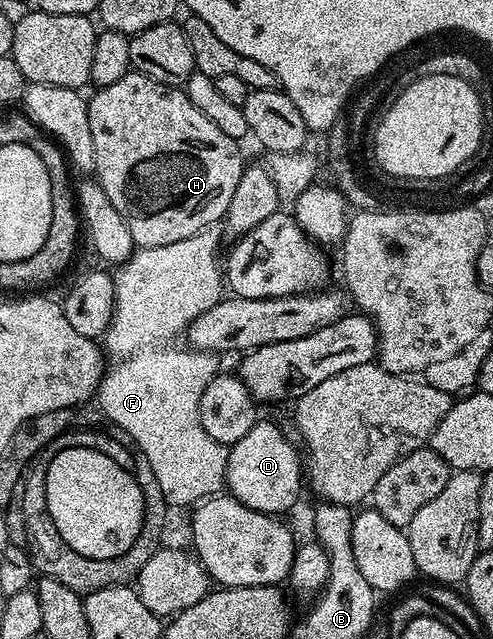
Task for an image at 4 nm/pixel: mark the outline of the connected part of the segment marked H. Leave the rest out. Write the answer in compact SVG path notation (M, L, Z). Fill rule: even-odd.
M127 73L96 93L88 99L91 140L95 140L95 174L111 204L131 228L134 243L141 248L175 244L175 240L198 234L204 226L220 223L229 210L231 196L235 196L243 169L238 139L223 136L191 104L184 89L164 86L146 74Z

